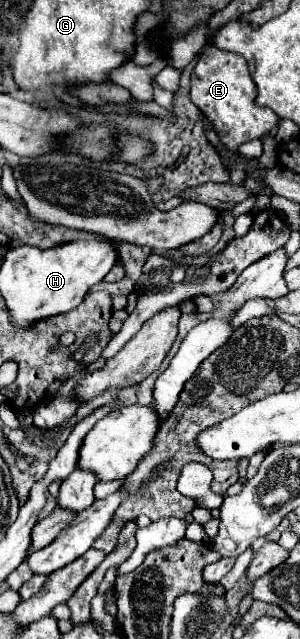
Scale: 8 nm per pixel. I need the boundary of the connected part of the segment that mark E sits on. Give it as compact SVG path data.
M212 43L204 45L192 71L190 99L202 113L206 113L206 117L214 123L220 141L232 151L236 151L236 147L244 141L260 139L278 123L278 117L270 107L260 107L256 103L256 83L252 83L246 59L232 51L220 51Z

